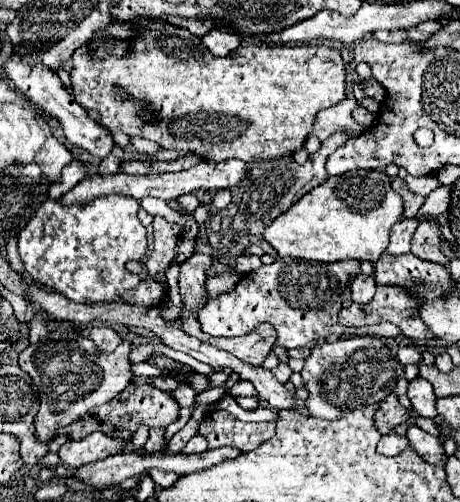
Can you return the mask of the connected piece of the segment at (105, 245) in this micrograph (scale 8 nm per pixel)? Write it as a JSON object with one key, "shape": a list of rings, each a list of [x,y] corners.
{"shape":[[[107,194],[101,198],[95,198],[93,202],[73,204],[65,206],[61,200],[47,200],[35,216],[29,220],[29,224],[21,230],[17,238],[21,260],[25,262],[25,270],[31,274],[33,282],[39,282],[41,286],[63,294],[65,298],[79,302],[79,304],[95,304],[95,302],[113,302],[117,300],[125,290],[137,288],[141,278],[137,274],[127,272],[125,264],[129,260],[141,260],[147,254],[147,230],[137,218],[139,202],[129,196],[121,194]]]}

